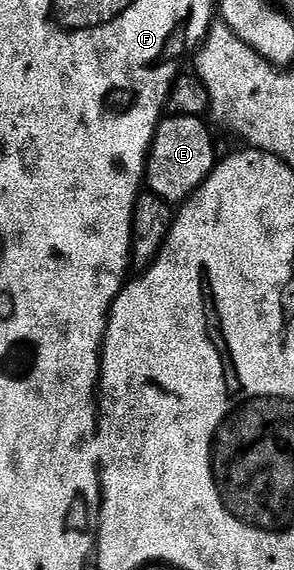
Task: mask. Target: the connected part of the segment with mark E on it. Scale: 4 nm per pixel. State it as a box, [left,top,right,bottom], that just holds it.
[144,116,216,204]

